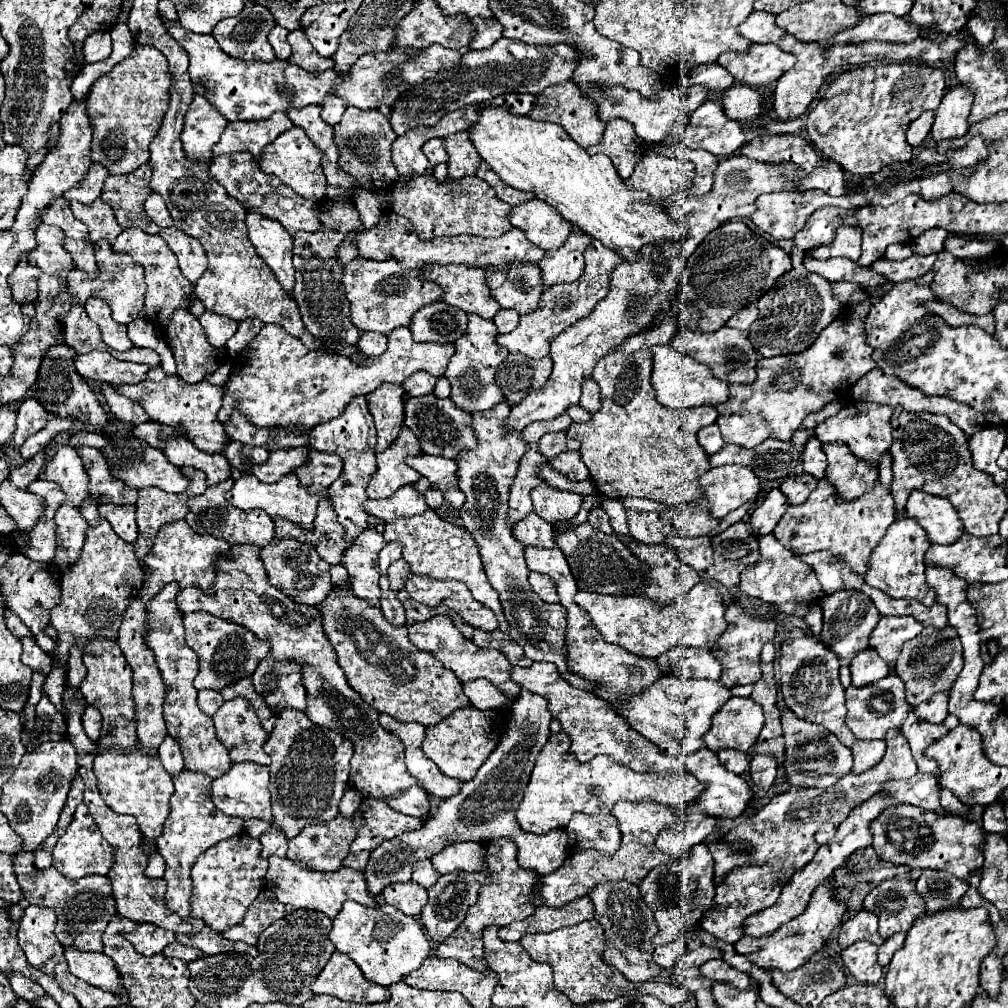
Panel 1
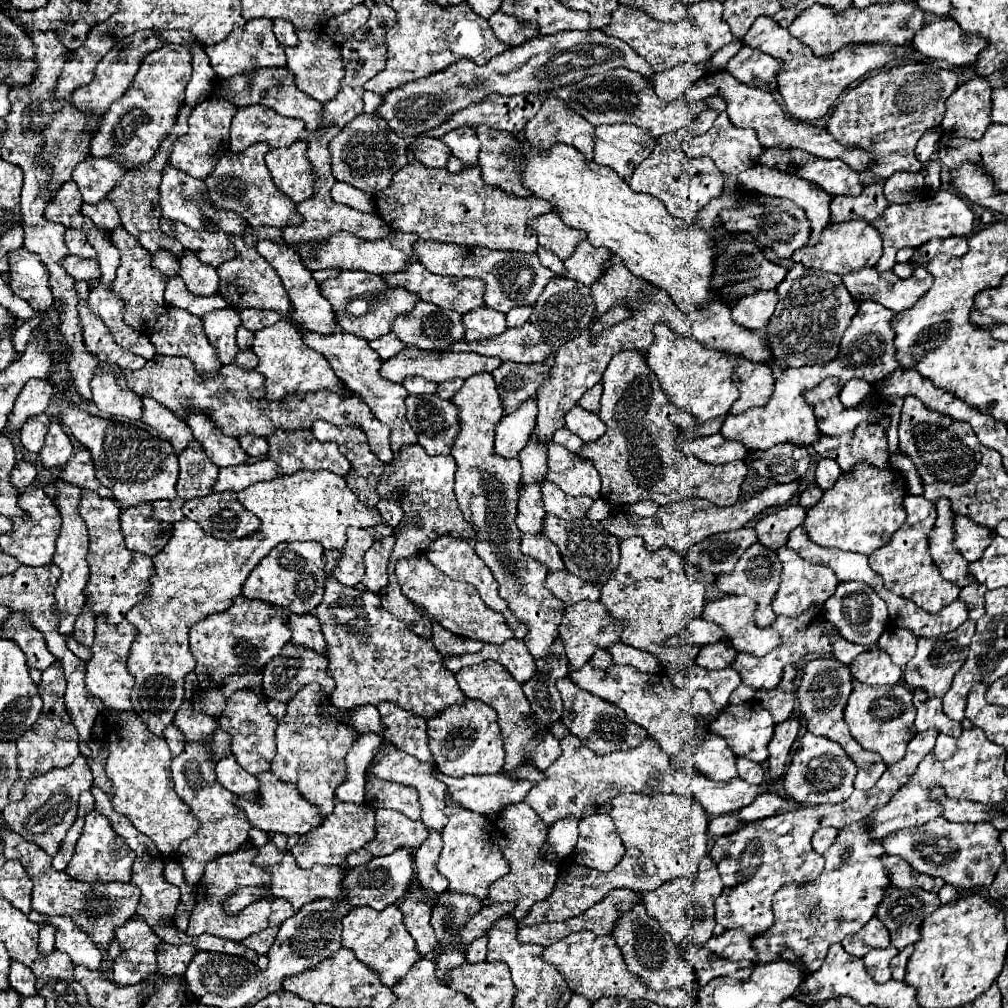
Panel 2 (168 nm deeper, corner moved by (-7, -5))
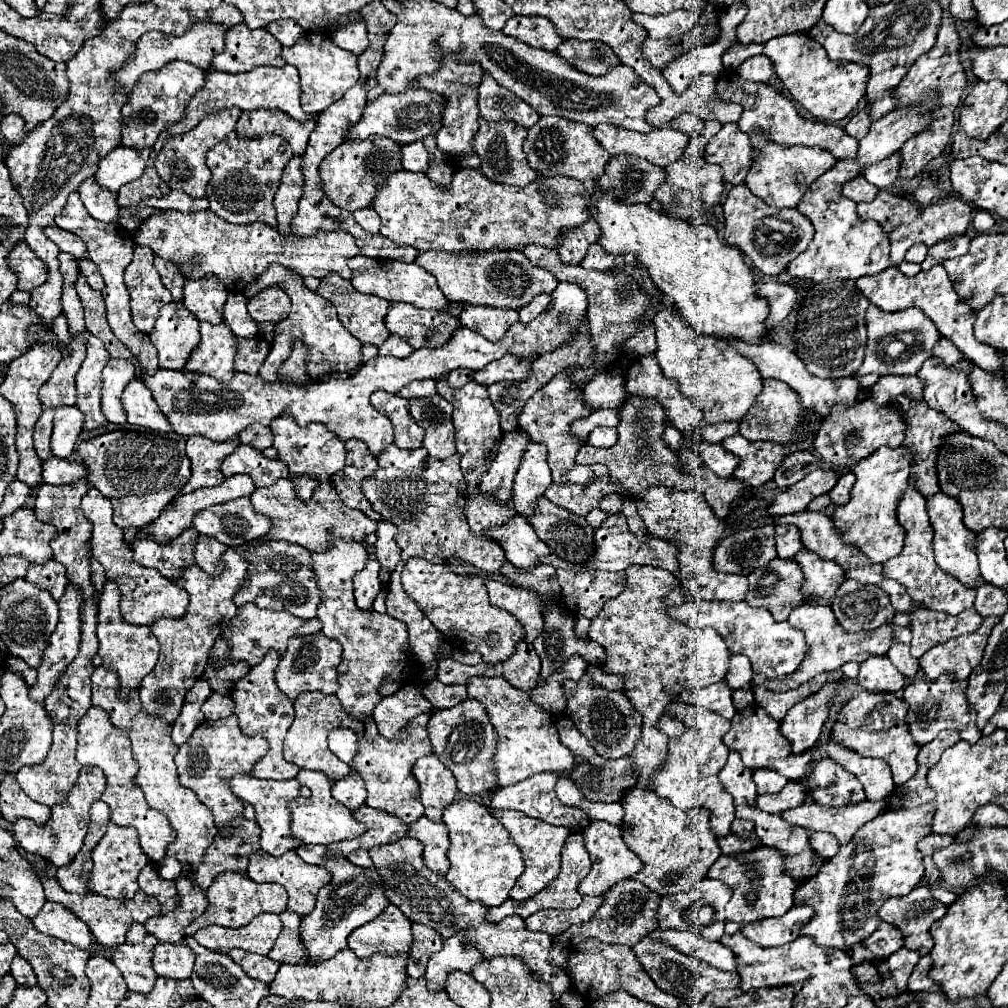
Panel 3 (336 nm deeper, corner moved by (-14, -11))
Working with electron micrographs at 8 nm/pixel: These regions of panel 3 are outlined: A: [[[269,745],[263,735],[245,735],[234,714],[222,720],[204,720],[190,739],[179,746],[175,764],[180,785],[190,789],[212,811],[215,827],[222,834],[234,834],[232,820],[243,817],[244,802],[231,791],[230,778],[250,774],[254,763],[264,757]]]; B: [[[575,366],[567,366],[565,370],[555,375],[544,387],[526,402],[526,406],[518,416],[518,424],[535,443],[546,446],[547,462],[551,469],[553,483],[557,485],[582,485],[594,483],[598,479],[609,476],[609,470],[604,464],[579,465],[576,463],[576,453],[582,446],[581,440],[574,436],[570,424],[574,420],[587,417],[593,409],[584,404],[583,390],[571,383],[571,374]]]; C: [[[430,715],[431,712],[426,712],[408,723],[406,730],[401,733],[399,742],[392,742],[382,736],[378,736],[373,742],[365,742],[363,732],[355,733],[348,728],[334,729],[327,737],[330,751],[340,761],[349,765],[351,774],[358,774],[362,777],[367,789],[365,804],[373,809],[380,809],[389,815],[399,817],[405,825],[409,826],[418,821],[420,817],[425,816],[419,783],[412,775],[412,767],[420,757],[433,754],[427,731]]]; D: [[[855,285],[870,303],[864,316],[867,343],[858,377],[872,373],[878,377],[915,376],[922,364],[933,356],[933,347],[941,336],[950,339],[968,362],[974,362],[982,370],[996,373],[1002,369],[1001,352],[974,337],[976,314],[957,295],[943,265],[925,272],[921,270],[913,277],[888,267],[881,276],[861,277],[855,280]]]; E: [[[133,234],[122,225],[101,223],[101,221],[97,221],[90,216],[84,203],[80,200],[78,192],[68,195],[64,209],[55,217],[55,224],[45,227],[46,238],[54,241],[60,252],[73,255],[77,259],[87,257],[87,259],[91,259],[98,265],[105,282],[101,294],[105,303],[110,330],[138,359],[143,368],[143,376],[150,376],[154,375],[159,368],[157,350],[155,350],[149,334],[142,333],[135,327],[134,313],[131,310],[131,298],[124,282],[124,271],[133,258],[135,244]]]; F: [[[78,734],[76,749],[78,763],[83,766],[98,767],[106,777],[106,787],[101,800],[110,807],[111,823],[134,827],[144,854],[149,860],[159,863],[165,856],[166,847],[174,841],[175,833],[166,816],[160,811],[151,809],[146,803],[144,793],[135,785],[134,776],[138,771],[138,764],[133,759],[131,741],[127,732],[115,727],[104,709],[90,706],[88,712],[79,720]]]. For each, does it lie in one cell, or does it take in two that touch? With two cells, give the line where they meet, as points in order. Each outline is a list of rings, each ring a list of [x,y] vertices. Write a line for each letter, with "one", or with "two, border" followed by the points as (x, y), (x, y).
A: one
B: one
C: two, border (356, 733), (357, 750), (353, 755), (351, 765)
D: two, border (870, 304), (890, 312), (911, 306), (917, 307), (925, 314), (941, 335)
E: two, border (54, 224), (74, 232), (85, 243), (86, 256)
F: one

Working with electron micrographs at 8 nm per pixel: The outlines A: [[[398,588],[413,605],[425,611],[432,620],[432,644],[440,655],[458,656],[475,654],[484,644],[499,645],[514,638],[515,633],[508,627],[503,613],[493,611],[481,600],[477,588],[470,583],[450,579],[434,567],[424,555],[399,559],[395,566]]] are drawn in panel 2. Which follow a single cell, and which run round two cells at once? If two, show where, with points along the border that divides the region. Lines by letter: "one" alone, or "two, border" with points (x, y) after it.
A: two, border (432, 622), (438, 622), (453, 634), (479, 640), (483, 644)

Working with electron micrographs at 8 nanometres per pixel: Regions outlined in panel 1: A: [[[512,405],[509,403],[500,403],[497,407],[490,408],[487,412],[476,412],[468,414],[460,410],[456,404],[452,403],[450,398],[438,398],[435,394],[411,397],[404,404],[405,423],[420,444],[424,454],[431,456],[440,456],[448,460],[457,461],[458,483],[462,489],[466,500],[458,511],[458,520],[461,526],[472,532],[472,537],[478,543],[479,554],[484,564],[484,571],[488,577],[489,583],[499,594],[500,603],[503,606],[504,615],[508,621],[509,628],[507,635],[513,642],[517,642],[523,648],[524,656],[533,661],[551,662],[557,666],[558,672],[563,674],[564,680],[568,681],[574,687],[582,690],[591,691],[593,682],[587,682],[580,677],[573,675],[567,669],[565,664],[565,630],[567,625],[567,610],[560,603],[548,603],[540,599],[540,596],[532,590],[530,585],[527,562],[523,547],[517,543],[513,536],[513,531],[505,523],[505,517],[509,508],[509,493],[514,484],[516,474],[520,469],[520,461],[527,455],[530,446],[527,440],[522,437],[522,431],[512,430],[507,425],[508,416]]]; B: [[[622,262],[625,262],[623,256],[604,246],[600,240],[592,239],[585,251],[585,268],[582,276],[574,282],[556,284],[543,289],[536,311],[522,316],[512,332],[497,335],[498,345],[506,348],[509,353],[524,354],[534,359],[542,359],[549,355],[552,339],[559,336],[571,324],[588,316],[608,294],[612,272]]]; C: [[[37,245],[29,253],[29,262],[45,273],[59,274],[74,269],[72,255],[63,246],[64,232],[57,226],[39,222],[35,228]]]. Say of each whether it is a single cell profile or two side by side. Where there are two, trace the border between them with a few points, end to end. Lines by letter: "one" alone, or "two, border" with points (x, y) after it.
A: two, border (471, 414), (471, 427), (477, 437), (477, 444), (474, 449), (464, 450), (457, 460)
B: one
C: one

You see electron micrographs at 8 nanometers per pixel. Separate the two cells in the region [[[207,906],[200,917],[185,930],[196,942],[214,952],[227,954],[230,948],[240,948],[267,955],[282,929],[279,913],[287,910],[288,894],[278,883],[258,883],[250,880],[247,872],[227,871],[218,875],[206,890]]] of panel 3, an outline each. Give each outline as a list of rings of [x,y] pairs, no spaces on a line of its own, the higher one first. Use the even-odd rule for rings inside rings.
[[[227,871],[218,875],[218,878],[206,890],[206,900],[206,910],[186,927],[185,936],[192,936],[196,931],[210,925],[239,929],[248,925],[257,915],[265,913],[279,915],[287,910],[288,894],[286,889],[278,883],[258,883],[250,880],[247,872]]]
[[[257,915],[248,925],[231,929],[210,925],[196,931],[192,938],[206,949],[227,954],[230,948],[240,948],[260,955],[267,955],[282,929],[279,915]]]

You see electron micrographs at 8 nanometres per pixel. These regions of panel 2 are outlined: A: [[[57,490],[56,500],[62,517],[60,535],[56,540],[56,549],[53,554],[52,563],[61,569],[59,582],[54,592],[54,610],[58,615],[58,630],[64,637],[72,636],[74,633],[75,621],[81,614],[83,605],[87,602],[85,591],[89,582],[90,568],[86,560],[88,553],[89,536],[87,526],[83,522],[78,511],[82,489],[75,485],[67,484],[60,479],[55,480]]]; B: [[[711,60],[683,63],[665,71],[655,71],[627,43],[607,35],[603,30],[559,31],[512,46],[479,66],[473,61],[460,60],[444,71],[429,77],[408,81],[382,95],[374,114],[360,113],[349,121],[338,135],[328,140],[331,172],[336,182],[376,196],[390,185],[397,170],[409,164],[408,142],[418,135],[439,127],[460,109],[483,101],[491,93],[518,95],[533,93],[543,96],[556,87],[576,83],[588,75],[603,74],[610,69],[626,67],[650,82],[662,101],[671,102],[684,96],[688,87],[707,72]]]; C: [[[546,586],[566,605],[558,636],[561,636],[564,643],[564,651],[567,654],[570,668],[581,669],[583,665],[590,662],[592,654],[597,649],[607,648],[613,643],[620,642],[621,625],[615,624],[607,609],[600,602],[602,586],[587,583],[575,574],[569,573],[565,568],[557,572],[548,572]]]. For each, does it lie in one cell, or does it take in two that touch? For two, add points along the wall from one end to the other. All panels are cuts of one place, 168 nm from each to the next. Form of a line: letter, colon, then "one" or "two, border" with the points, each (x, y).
A: one
B: two, border (374, 113), (389, 128), (407, 142)
C: two, border (599, 601), (582, 599), (566, 606)

